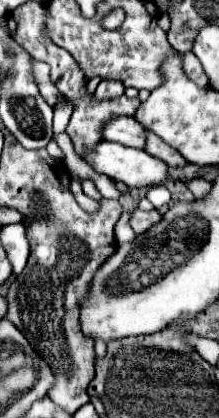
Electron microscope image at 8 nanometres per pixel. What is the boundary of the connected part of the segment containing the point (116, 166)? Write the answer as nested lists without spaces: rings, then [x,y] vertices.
[[[100,141],[84,153],[84,161],[102,175],[122,181],[128,187],[152,187],[166,181],[168,165],[144,149],[124,147],[112,141]]]

